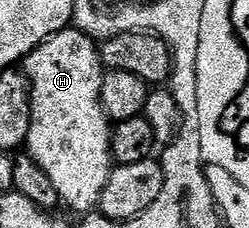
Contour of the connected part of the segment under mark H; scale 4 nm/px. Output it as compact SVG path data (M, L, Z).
M75 29L59 31L23 59L22 70L32 86L27 154L40 166L42 173L50 177L65 208L95 212L114 166L114 127L102 105L106 68L100 60L97 40Z

